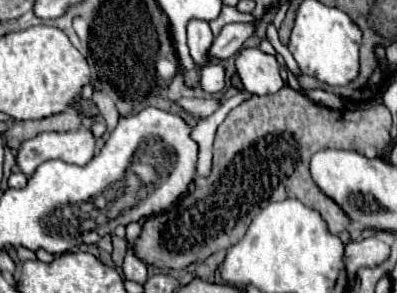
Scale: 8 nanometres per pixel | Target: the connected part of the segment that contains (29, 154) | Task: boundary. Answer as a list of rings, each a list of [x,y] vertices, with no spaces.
[[[86,129],[76,133],[38,133],[20,145],[16,165],[28,177],[48,159],[62,159],[70,165],[86,165],[94,157],[94,143],[94,135]]]

